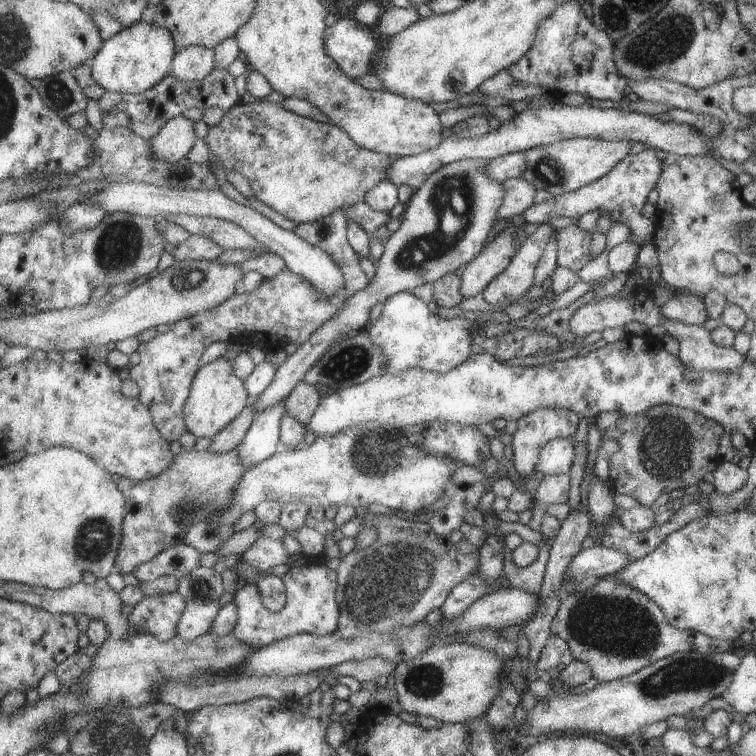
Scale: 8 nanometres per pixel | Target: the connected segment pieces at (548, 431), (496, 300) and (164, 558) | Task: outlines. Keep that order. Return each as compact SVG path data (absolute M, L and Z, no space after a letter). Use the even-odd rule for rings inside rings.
M539 407L517 420L517 427L511 437L512 463L521 477L530 475L538 462L538 452L543 445L555 437L573 436L577 430L579 415L567 409Z
M541 222L533 233L526 235L525 242L517 249L505 270L483 287L482 296L495 311L511 304L532 285L535 265L553 229Z
M187 543L174 545L158 552L149 560L134 568L133 576L139 582L153 580L158 576L174 576L181 578L198 565L199 552Z

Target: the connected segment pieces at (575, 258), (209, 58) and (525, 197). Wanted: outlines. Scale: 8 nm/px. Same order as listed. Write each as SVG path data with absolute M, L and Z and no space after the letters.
M567 225L556 234L557 266L577 273L589 260L589 242L592 232L577 225Z
M189 45L177 50L168 74L182 81L199 80L213 68L213 49Z
M513 177L508 180L506 194L498 210L498 217L505 220L523 215L524 210L533 204L535 189L524 178Z

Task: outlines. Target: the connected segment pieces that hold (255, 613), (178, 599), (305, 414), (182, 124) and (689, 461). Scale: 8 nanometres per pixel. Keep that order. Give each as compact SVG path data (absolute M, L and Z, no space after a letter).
M325 559L305 561L302 567L290 567L281 577L287 597L281 610L271 612L262 604L257 585L249 583L240 588L234 596L236 604L237 622L232 630L232 635L252 647L262 647L295 635L326 635L338 627L339 604L337 601L337 572L325 565Z
M178 590L172 593L143 597L127 618L127 624L139 634L151 633L160 641L175 635L175 625L185 606L184 598Z
M301 381L284 398L284 407L289 417L306 425L316 410L315 406L318 406L317 402L319 396L315 386Z
M181 114L163 124L148 141L156 159L174 163L186 156L196 140L193 122Z
M663 403L649 407L637 415L628 416L615 411L602 412L592 422L598 428L601 439L613 439L618 442L618 449L608 458L608 484L611 490L634 498L639 505L652 507L653 501L661 493L696 484L704 474L712 473L721 462L717 446L721 434L724 433L722 425L691 409Z

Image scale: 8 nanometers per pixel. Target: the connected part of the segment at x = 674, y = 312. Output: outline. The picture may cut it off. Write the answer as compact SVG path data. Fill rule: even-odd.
M674 290L671 300L660 306L660 313L666 319L688 325L701 325L707 317L702 298L693 293L680 294L677 290Z

